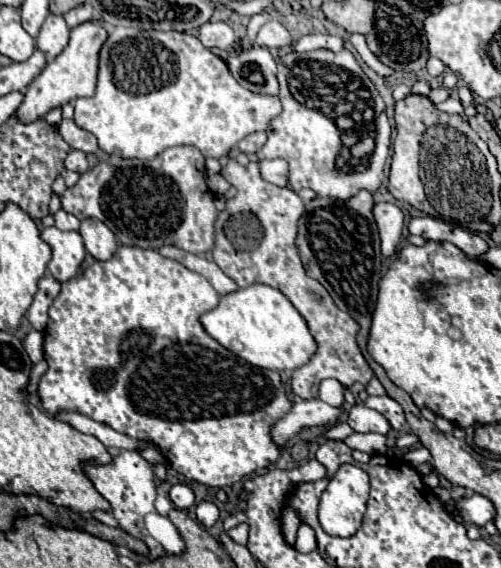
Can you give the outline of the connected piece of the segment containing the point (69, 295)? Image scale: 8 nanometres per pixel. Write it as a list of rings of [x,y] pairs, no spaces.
[[[119,245],[117,253],[109,261],[95,261],[81,275],[73,277],[71,281],[65,281],[61,285],[61,293],[57,295],[57,299],[53,301],[53,305],[49,309],[49,323],[43,331],[43,335],[45,335],[45,361],[49,363],[49,369],[39,381],[41,407],[49,415],[53,415],[57,409],[77,411],[81,415],[89,415],[91,419],[113,427],[119,433],[153,443],[155,447],[161,449],[161,453],[165,455],[165,459],[171,463],[171,467],[177,473],[181,473],[187,479],[193,479],[197,483],[209,485],[209,487],[219,487],[219,489],[231,487],[233,483],[237,483],[245,475],[251,475],[257,469],[267,469],[269,465],[275,465],[279,459],[279,453],[277,453],[279,447],[271,441],[269,429],[275,421],[279,421],[281,417],[285,417],[291,411],[293,403],[287,397],[277,371],[265,371],[265,369],[245,363],[243,359],[233,355],[229,349],[219,345],[213,337],[209,337],[209,333],[203,329],[199,317],[205,311],[215,309],[219,305],[219,299],[221,299],[219,293],[215,293],[215,289],[211,287],[211,283],[205,277],[199,277],[199,273],[189,271],[185,265],[179,265],[179,261],[165,259],[153,249]]]

